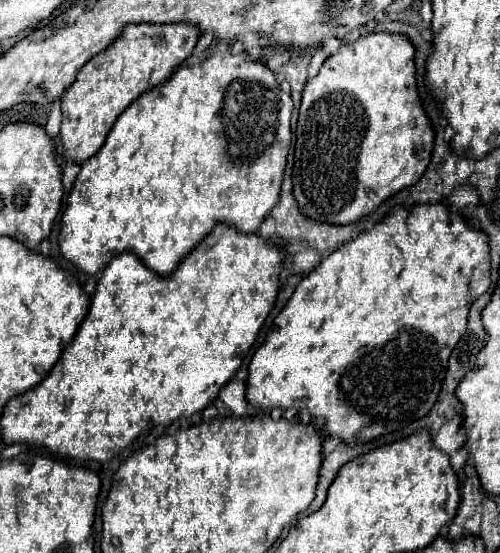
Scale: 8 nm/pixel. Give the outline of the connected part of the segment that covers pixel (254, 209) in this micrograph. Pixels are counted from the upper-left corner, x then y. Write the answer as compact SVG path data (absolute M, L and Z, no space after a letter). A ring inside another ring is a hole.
M211 47L209 51L205 51L203 55L191 55L187 57L175 73L171 73L173 77L169 77L167 81L163 81L159 87L143 93L141 97L137 97L137 101L133 101L133 105L129 105L129 109L125 109L121 113L121 117L115 121L113 129L109 131L103 147L89 159L83 161L81 171L73 183L71 195L67 199L67 207L63 211L61 217L61 233L59 233L59 247L65 259L69 259L71 263L75 263L79 269L83 269L89 275L99 273L105 263L109 263L113 257L117 257L123 251L133 251L151 271L159 273L159 275L169 275L173 273L173 269L177 269L179 261L191 253L191 249L207 235L213 231L215 223L227 223L237 227L243 233L255 233L261 225L261 221L265 219L265 215L273 209L273 205L277 205L279 201L279 191L281 191L281 183L283 183L283 173L285 173L285 165L287 165L287 153L289 153L289 145L291 145L291 113L293 113L293 103L289 103L289 93L285 93L277 81L277 75L261 61L261 59L249 59L247 53L239 53L239 55L231 55L229 49L219 49L219 47ZM247 101L261 101L263 103L279 103L283 107L279 109L241 109L243 103Z

